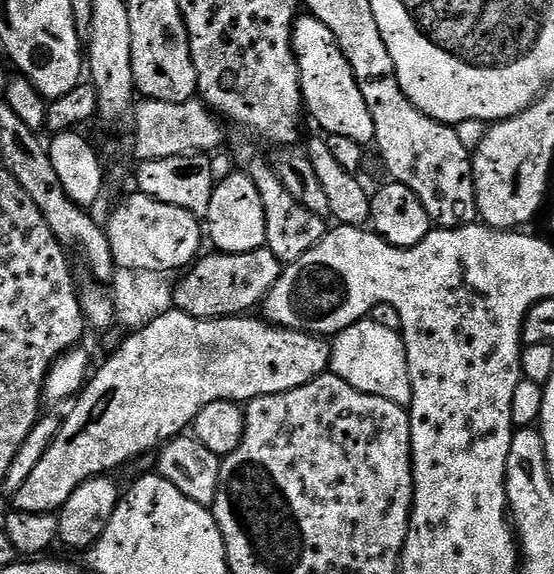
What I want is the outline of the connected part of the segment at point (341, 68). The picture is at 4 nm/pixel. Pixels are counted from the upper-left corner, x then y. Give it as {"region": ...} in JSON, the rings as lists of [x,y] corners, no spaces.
{"region":[[[313,16],[299,17],[294,23],[294,55],[300,68],[305,113],[309,117],[311,114],[327,135],[348,136],[348,140],[363,144],[373,143],[374,125],[368,104],[364,104],[364,96],[360,96],[360,84],[356,84],[350,62],[336,36],[332,36],[332,28]]]}

